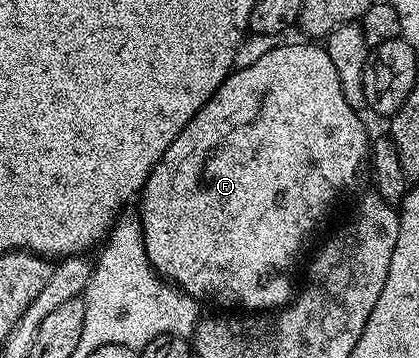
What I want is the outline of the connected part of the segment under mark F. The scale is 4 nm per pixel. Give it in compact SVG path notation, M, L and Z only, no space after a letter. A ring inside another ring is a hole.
M311 40L291 42L288 46L276 44L261 60L254 64L241 66L231 74L213 92L213 96L200 110L181 128L181 132L165 148L161 160L149 172L147 182L138 199L137 213L143 225L143 243L145 252L155 273L168 283L180 287L184 294L190 294L196 300L212 298L223 306L244 306L247 312L274 312L292 301L296 293L295 265L299 262L299 253L303 245L311 238L311 233L319 226L319 221L327 214L327 209L359 182L359 173L369 158L369 138L363 127L360 111L349 108L345 100L345 92L341 92L341 79L337 76L337 68L333 68L333 60L329 60L326 49Z

